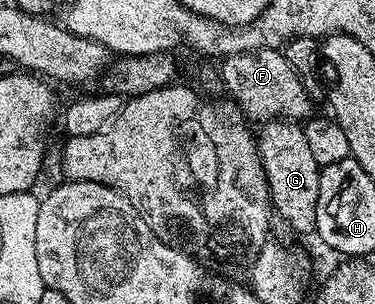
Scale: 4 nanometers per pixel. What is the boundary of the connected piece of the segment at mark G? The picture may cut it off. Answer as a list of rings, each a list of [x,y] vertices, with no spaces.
[[[275,119],[264,124],[266,126],[259,131],[259,150],[261,152],[261,164],[265,170],[265,179],[269,182],[269,201],[272,210],[290,227],[301,235],[312,236],[317,229],[315,221],[315,205],[319,205],[319,177],[321,176],[321,164],[315,161],[311,154],[311,148],[307,145],[305,128],[300,122],[287,119]]]

